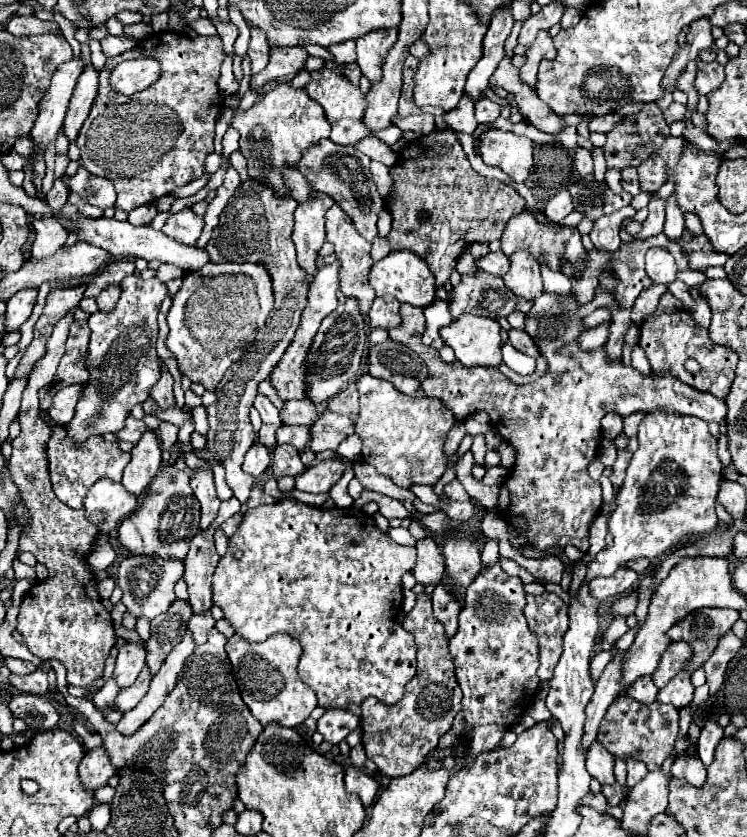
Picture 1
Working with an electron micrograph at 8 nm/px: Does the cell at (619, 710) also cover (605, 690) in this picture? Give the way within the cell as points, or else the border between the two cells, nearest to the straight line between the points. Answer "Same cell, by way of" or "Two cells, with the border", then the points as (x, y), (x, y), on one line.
Two cells, with the border (597, 740), (600, 723), (608, 707), (615, 701), (617, 696), (621, 696), (625, 692)

